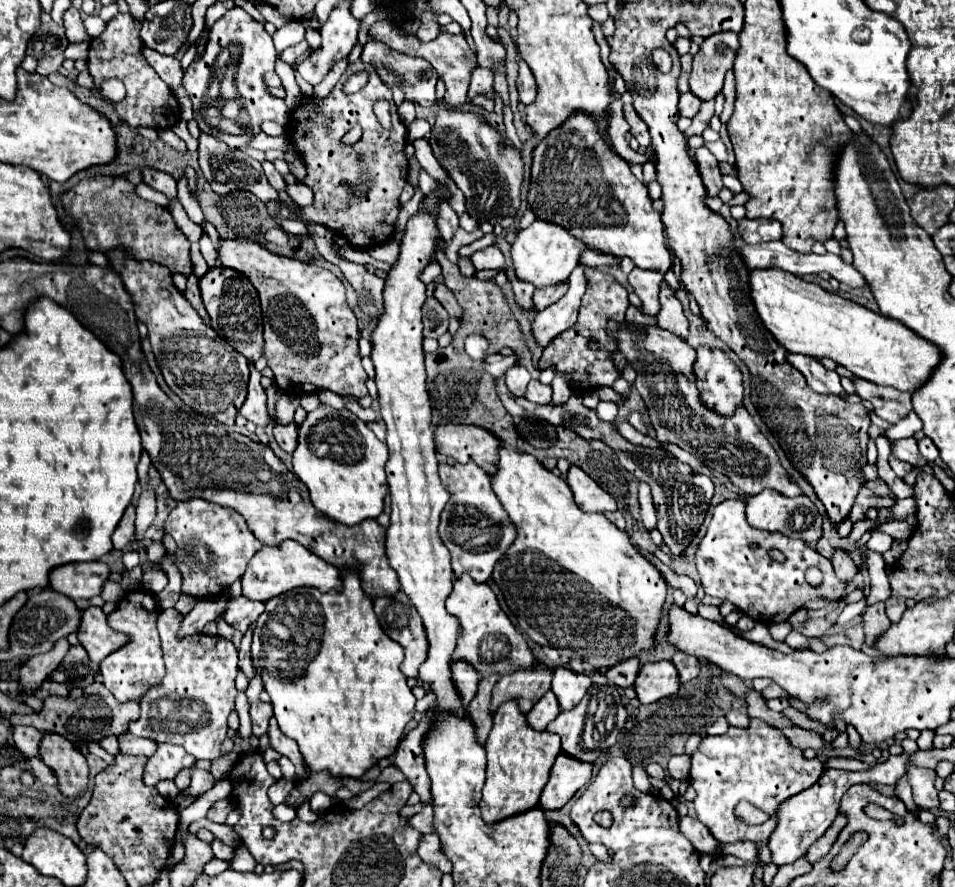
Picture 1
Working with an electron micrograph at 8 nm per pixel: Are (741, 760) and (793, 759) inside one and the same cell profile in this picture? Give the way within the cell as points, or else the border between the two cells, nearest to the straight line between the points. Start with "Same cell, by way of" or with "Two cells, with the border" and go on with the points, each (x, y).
Same cell, by way of (766, 759)

